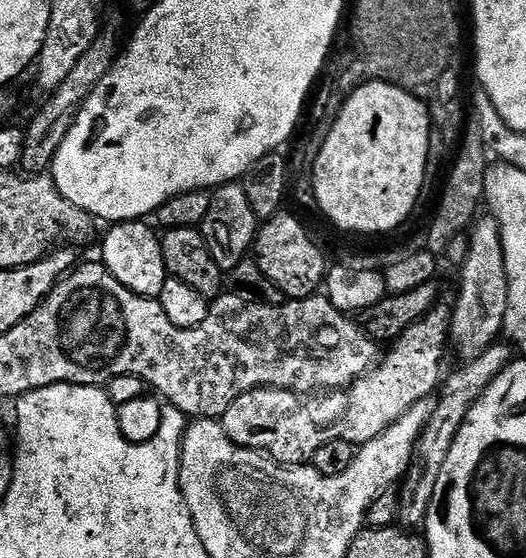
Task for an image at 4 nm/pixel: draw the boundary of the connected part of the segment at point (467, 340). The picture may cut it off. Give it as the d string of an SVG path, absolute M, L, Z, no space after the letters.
M487 213L476 218L467 239L467 255L459 275L459 296L451 312L451 339L459 350L460 360L479 359L503 335L505 309L509 305L509 285L505 273L505 249L499 221Z

